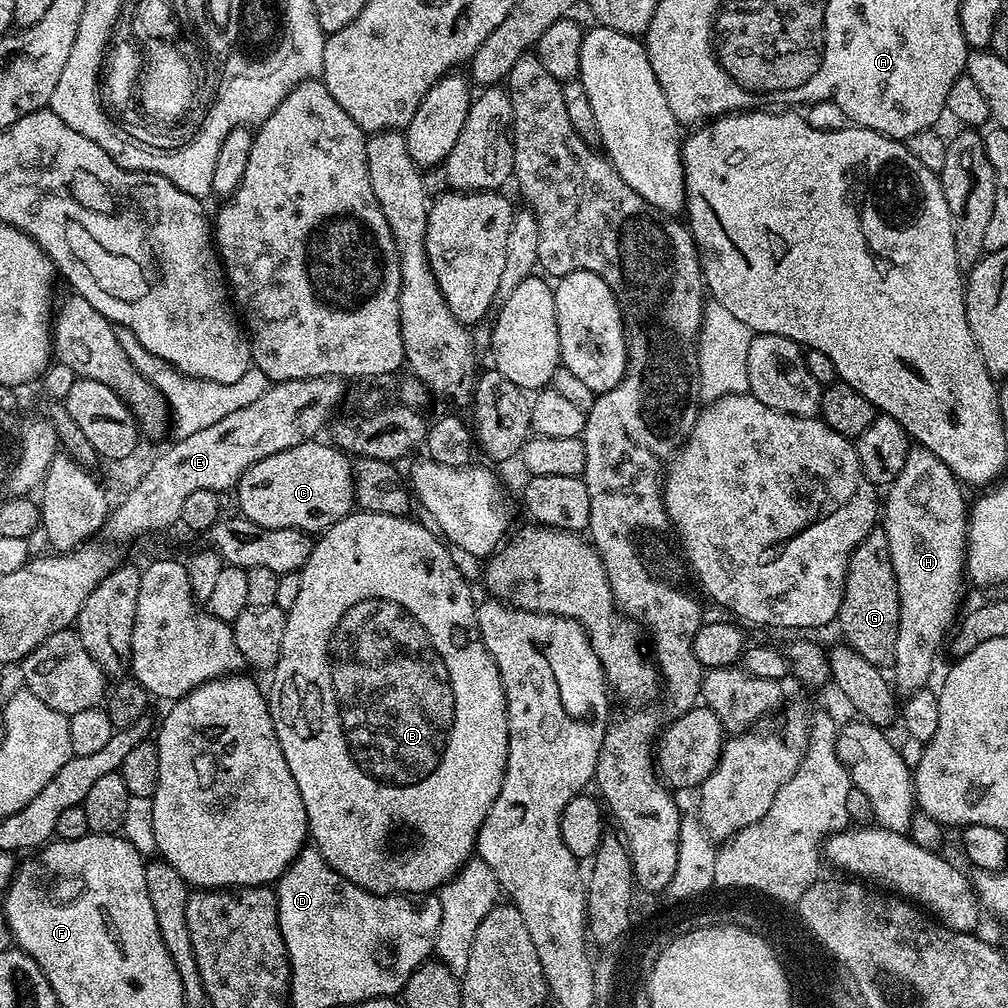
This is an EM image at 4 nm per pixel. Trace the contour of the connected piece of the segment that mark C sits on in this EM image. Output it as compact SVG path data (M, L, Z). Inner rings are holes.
M316 438L307 440L250 466L234 489L240 503L239 515L270 530L293 528L320 534L353 511L356 502L353 461L331 443L320 442Z

